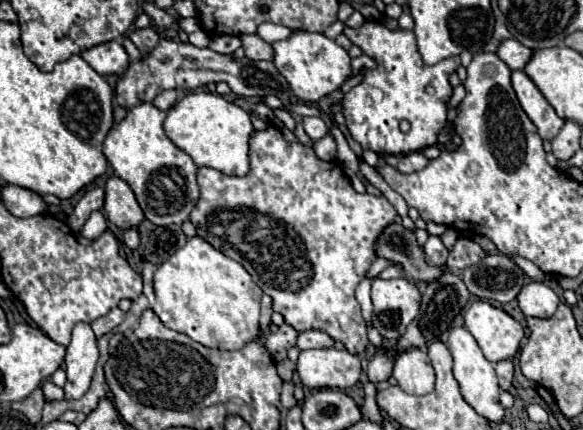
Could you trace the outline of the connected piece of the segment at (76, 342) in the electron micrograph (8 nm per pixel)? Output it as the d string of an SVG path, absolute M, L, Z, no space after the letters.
M79 322L73 328L73 338L65 352L67 370L65 398L81 398L89 390L97 358L99 358L97 336L91 330L89 322Z

